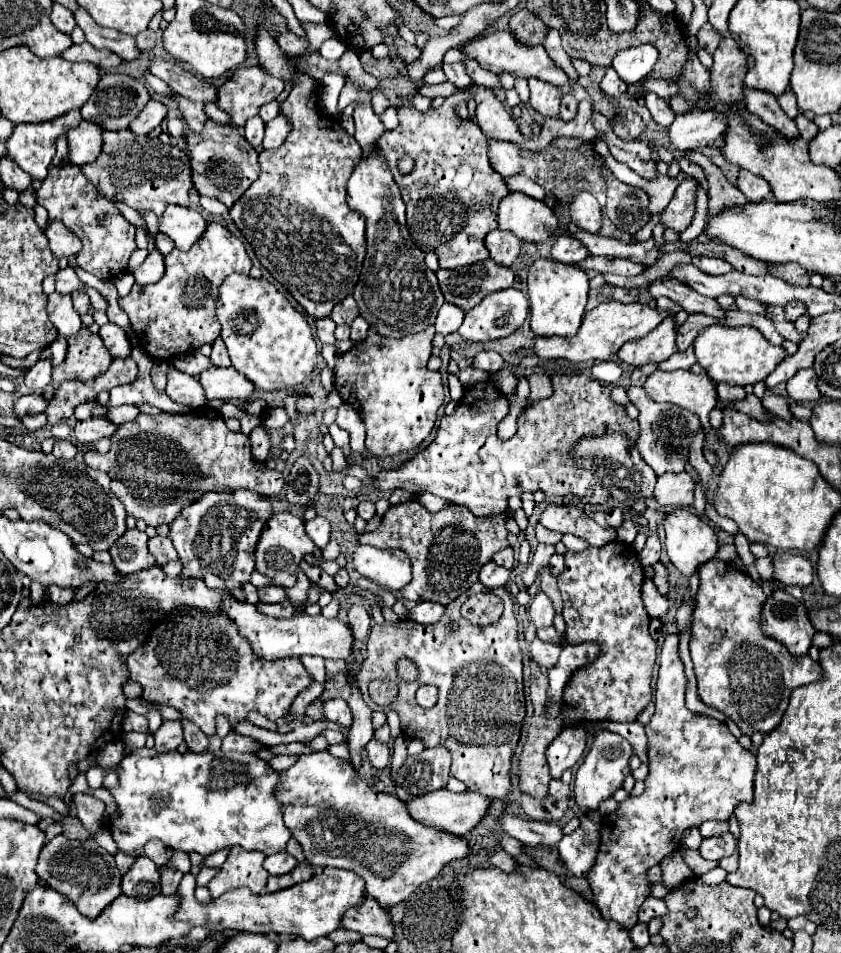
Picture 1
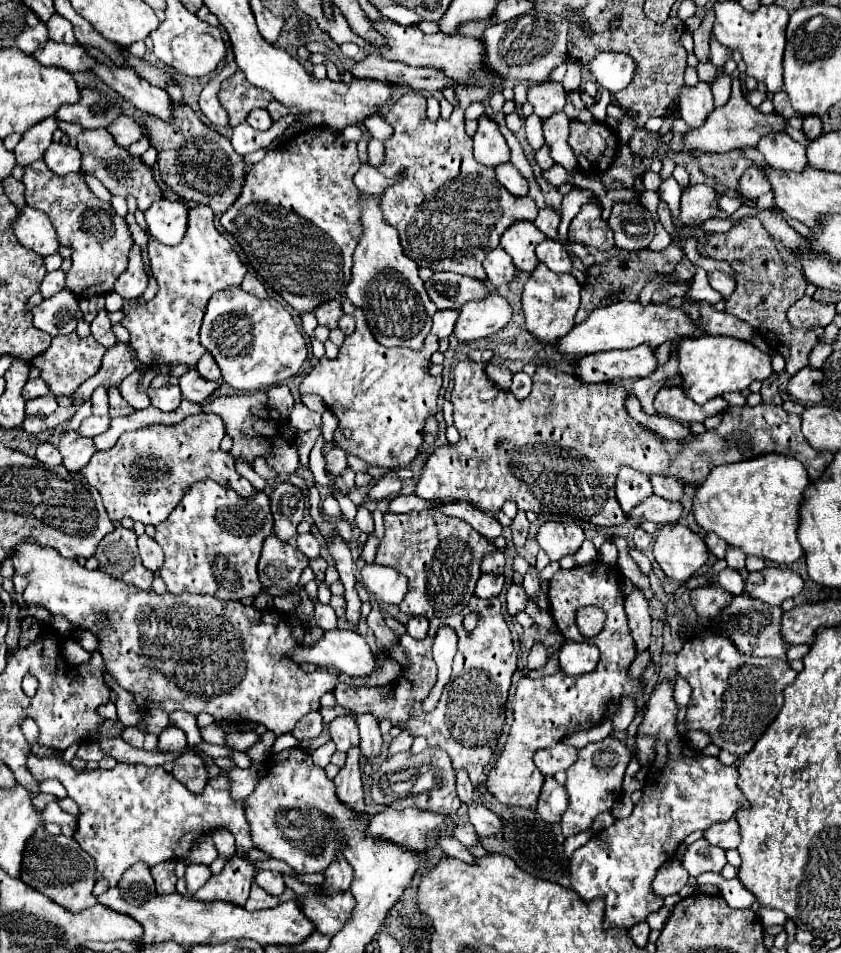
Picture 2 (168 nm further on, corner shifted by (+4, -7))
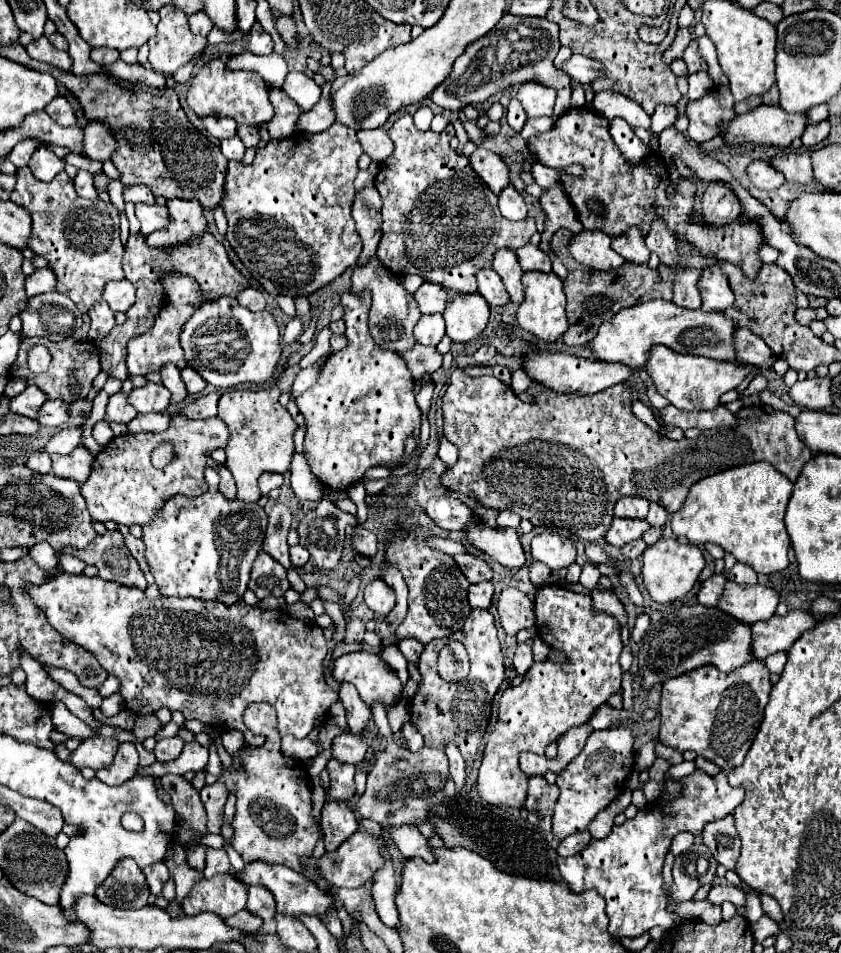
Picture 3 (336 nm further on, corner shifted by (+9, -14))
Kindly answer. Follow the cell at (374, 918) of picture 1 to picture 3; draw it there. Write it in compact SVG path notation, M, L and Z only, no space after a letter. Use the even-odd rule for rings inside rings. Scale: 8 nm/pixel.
M247 864L243 874L237 874L237 878L243 884L249 884L249 886L251 884L261 884L267 890L271 890L275 900L277 900L277 912L283 914L283 916L289 916L289 918L299 918L303 914L307 914L307 916L323 916L331 908L335 908L335 898L333 896L329 896L327 892L317 888L317 884L307 880L303 874L291 872L291 868L271 866L271 864Z

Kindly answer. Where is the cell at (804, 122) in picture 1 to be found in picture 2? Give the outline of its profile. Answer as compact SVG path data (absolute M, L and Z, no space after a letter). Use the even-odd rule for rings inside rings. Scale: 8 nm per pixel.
M806 117L802 131L804 131L804 135L806 135L808 139L820 137L820 135L822 135L822 121L820 121L820 117Z

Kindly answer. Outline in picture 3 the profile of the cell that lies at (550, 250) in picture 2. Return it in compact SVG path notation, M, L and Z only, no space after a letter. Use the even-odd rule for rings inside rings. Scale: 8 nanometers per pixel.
M525 244L523 248L517 248L517 258L521 268L527 270L539 270L539 272L551 272L551 258L547 252L533 244Z

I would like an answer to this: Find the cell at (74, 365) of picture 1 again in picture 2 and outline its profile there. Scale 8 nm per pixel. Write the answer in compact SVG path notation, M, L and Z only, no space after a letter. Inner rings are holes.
M76 331L60 337L52 337L52 345L38 357L30 361L30 365L36 365L40 369L40 377L46 381L50 391L60 397L60 395L72 395L88 377L92 377L100 365L102 365L102 355L106 349L94 339L94 337L80 337Z

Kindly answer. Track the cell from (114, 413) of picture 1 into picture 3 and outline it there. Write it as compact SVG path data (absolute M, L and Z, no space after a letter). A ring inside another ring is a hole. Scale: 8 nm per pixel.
M65 428L47 442L45 450L49 454L71 454L77 446L83 446L83 428Z

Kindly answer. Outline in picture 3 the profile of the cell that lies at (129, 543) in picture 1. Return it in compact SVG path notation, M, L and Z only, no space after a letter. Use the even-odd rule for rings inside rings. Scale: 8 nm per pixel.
M105 532L97 536L87 548L73 552L85 564L93 564L103 580L113 580L123 586L133 586L139 590L147 588L145 576L139 570L137 560L125 546L121 532Z

